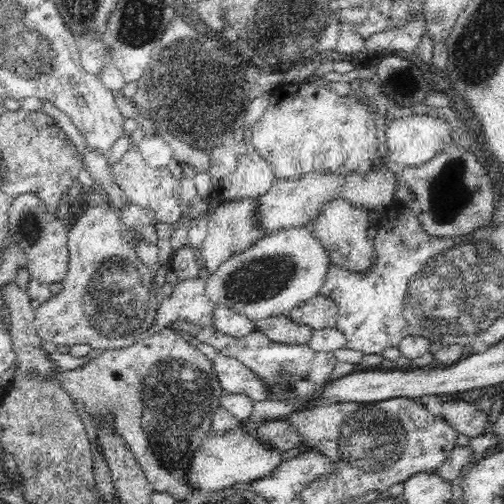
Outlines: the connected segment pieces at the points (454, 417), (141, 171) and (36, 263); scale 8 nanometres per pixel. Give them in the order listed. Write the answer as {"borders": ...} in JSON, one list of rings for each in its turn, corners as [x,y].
{"borders":[[[[448,400],[442,406],[440,416],[450,423],[458,434],[475,437],[486,432],[488,426],[488,415],[480,409],[476,403],[470,403],[466,400]]],[[[130,145],[122,158],[116,164],[112,164],[109,170],[115,176],[119,188],[124,192],[127,203],[152,210],[159,222],[174,224],[181,218],[180,182],[174,179],[167,166],[164,166],[164,168],[148,166],[137,145]]],[[[20,194],[9,211],[9,230],[13,243],[18,244],[28,256],[28,271],[32,279],[42,285],[62,282],[69,266],[69,222],[60,220],[57,214],[46,211],[42,199],[35,194]]]]}

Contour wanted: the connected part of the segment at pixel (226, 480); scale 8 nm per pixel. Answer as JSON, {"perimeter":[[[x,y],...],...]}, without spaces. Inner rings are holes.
{"perimeter":[[[243,425],[236,429],[221,433],[210,433],[202,446],[194,452],[194,458],[188,466],[187,482],[197,491],[218,491],[232,488],[235,483],[250,483],[260,481],[270,476],[282,462],[282,450],[270,447],[258,439],[258,435],[250,436]]]}

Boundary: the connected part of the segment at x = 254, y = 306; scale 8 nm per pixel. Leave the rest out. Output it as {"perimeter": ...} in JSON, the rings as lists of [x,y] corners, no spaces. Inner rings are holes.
{"perimeter":[[[311,224],[278,230],[263,237],[252,249],[227,260],[206,279],[206,297],[216,306],[228,306],[257,321],[284,315],[318,296],[331,264],[322,242],[314,237]]]}

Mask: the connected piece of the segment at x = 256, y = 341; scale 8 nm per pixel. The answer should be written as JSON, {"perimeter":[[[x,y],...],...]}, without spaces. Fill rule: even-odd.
{"perimeter":[[[176,320],[168,327],[177,332],[188,332],[188,335],[196,337],[201,343],[206,343],[225,356],[238,359],[254,374],[270,387],[268,398],[280,401],[289,401],[292,398],[301,399],[304,406],[310,405],[312,398],[328,384],[328,377],[337,362],[334,354],[330,352],[316,352],[307,344],[278,344],[269,340],[263,332],[253,330],[251,334],[241,338],[235,338],[228,334],[221,334],[214,327],[200,327],[191,322]]]}

